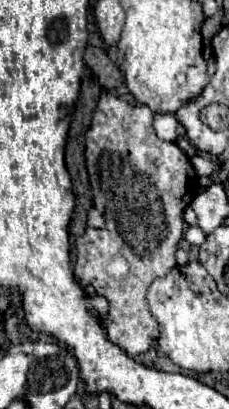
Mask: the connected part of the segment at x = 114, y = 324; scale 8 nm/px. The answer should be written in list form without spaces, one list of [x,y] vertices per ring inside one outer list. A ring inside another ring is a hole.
[[[102,92],[92,116],[90,130],[86,132],[86,168],[92,186],[92,204],[102,212],[106,226],[102,230],[88,228],[76,238],[76,264],[74,276],[82,288],[92,286],[98,296],[108,300],[108,312],[102,316],[102,326],[108,340],[122,348],[132,358],[146,352],[158,338],[158,324],[148,312],[144,298],[152,278],[168,274],[176,266],[176,244],[182,238],[184,208],[192,202],[198,190],[198,174],[188,156],[174,144],[160,140],[152,128],[152,110],[144,104],[128,104],[108,92]],[[120,258],[128,262],[128,270],[120,270]]]

